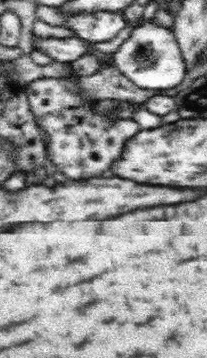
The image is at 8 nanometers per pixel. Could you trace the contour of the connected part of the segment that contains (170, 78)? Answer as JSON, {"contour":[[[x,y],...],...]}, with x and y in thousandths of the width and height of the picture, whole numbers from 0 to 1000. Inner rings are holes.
{"contour":[[[754,53],[686,56],[686,70],[638,81],[628,103],[609,109],[570,131],[570,140],[541,151],[541,182],[560,184],[560,193],[594,204],[657,243],[676,249],[749,249],[749,251],[807,251],[870,237],[899,207],[894,176],[879,165],[874,142],[865,140],[860,123],[845,115],[845,98],[836,87],[773,70]]]}

